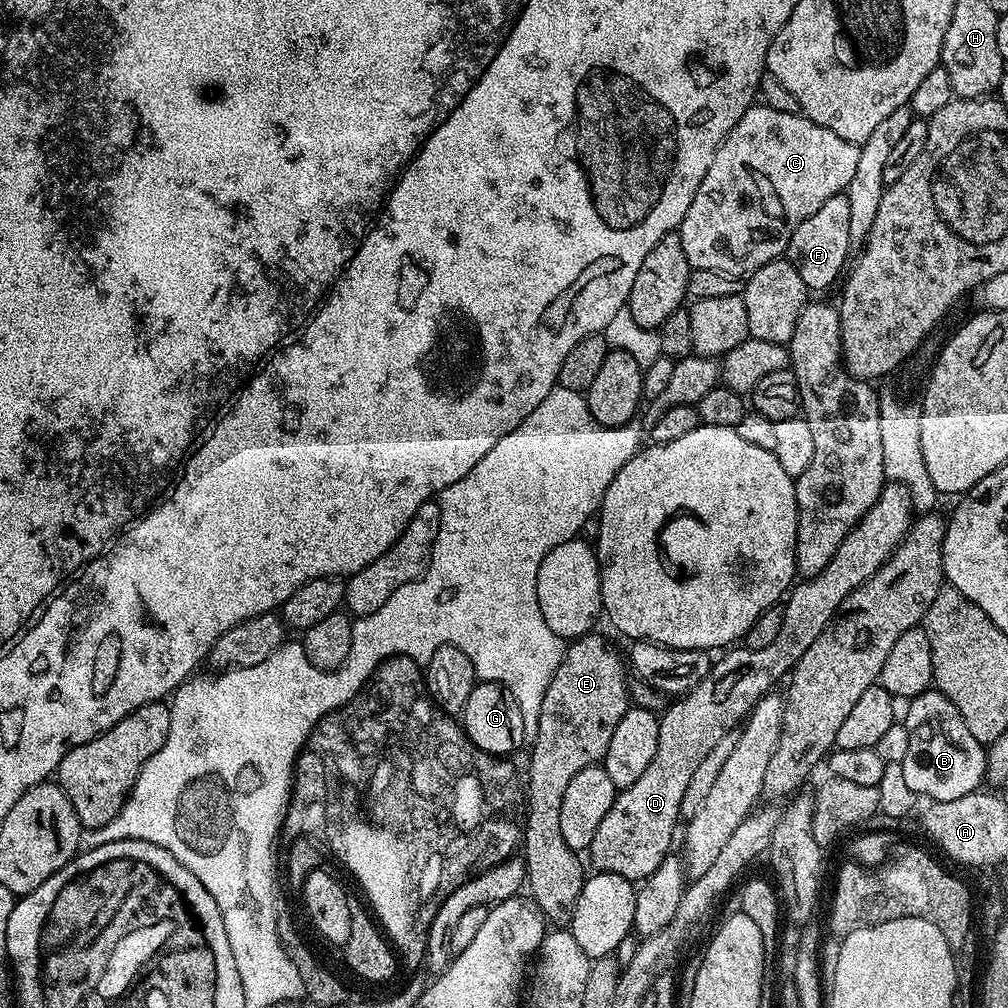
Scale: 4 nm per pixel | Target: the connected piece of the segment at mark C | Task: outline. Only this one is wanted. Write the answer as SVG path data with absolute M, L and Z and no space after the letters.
M763 106L748 108L718 146L714 162L710 162L710 170L706 170L706 178L702 178L698 194L694 194L694 202L690 202L690 210L686 210L686 218L680 223L678 231L689 269L705 268L740 276L755 272L766 262L781 259L796 227L828 199L848 189L858 167L859 153L857 145L838 138L834 130L818 126L818 122L800 112L786 114Z

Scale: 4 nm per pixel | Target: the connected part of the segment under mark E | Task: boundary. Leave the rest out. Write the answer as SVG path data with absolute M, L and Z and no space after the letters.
M589 634L571 641L564 649L564 661L558 666L554 678L550 678L550 686L546 686L546 698L542 698L542 714L538 718L538 738L531 741L530 770L526 774L526 808L528 814L522 820L522 859L526 866L526 888L531 899L536 901L545 921L552 926L571 925L574 918L574 906L578 902L578 894L582 894L582 886L586 879L586 871L580 865L581 857L566 846L562 838L562 829L558 817L562 815L562 794L566 794L566 786L570 786L574 774L578 770L586 770L592 764L600 764L606 754L606 746L610 746L610 737L618 727L622 714L630 706L630 688L628 692L628 676L625 661L608 645L604 636Z

